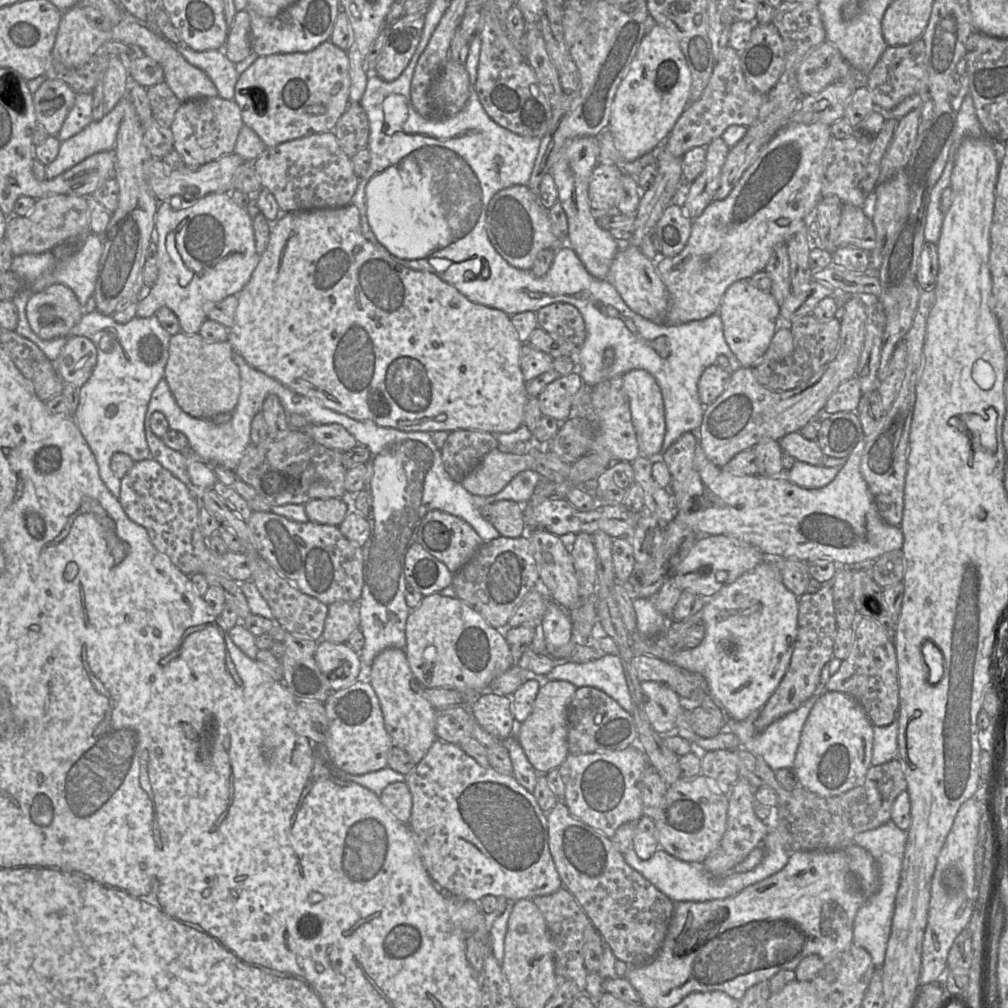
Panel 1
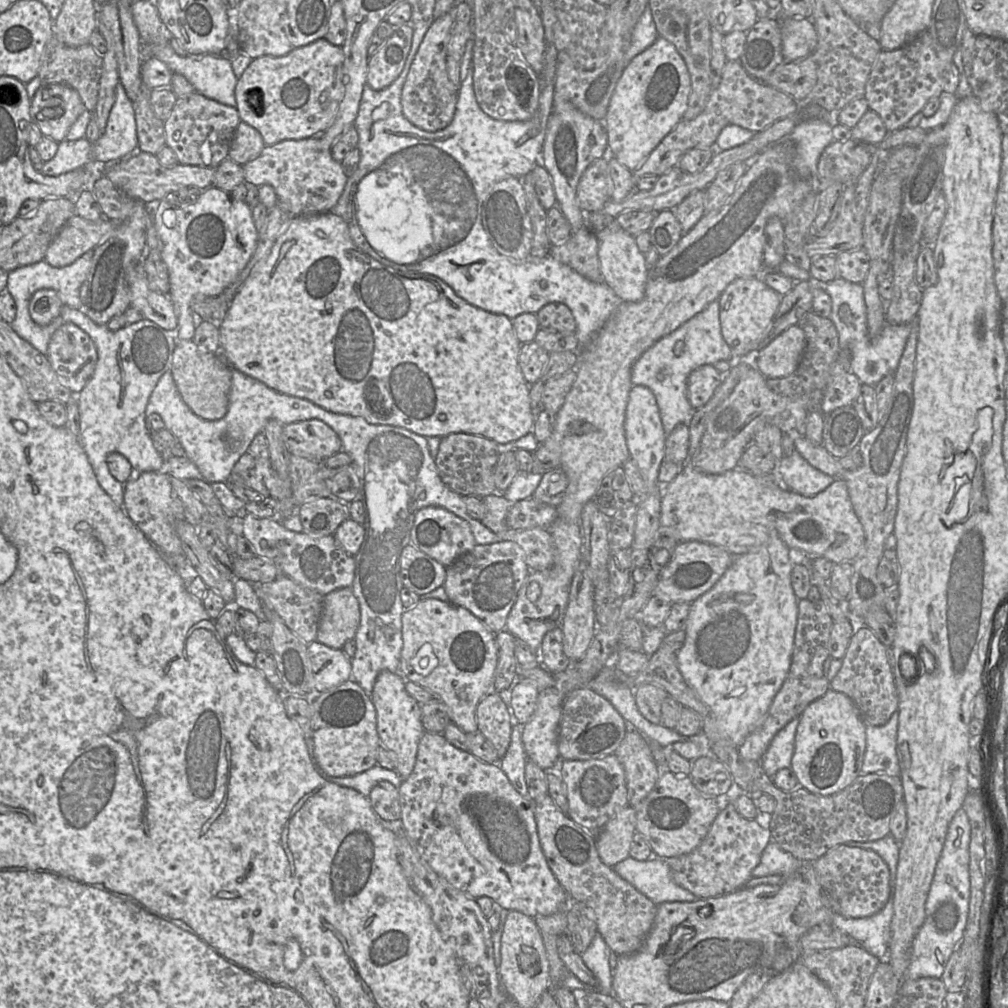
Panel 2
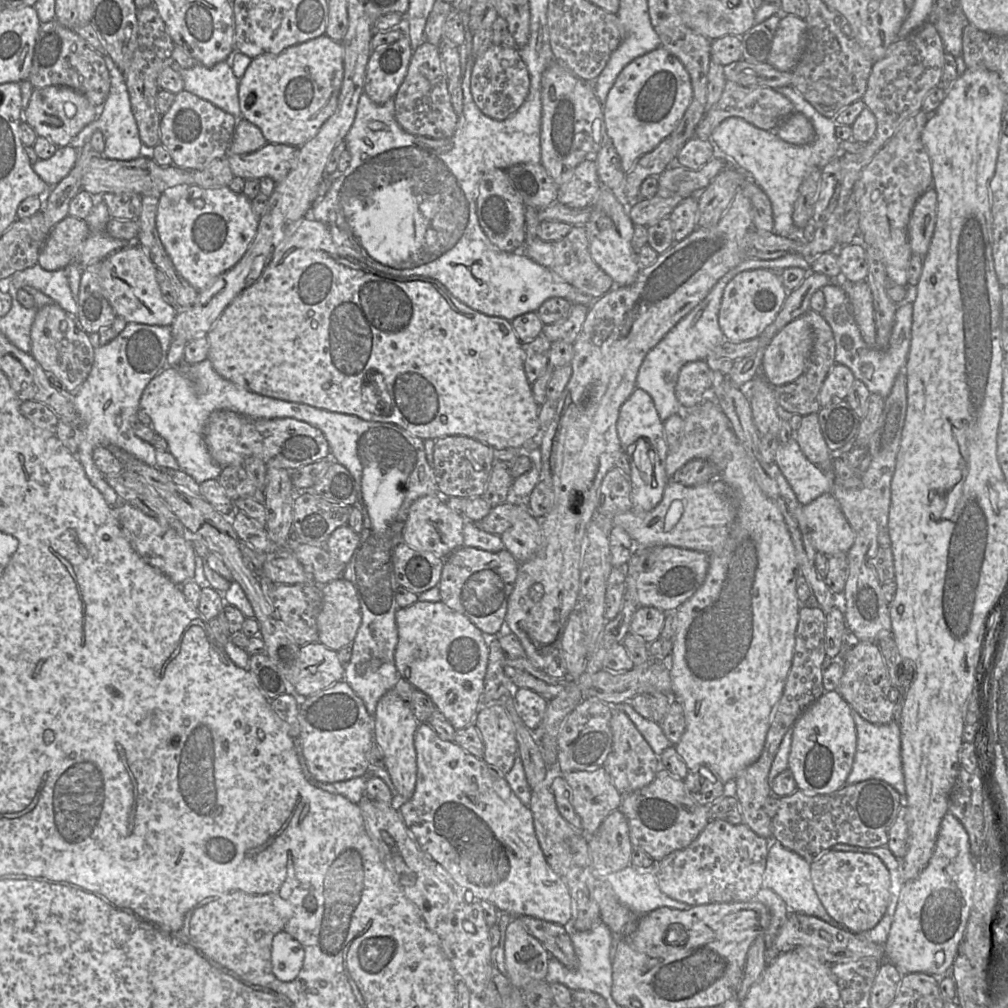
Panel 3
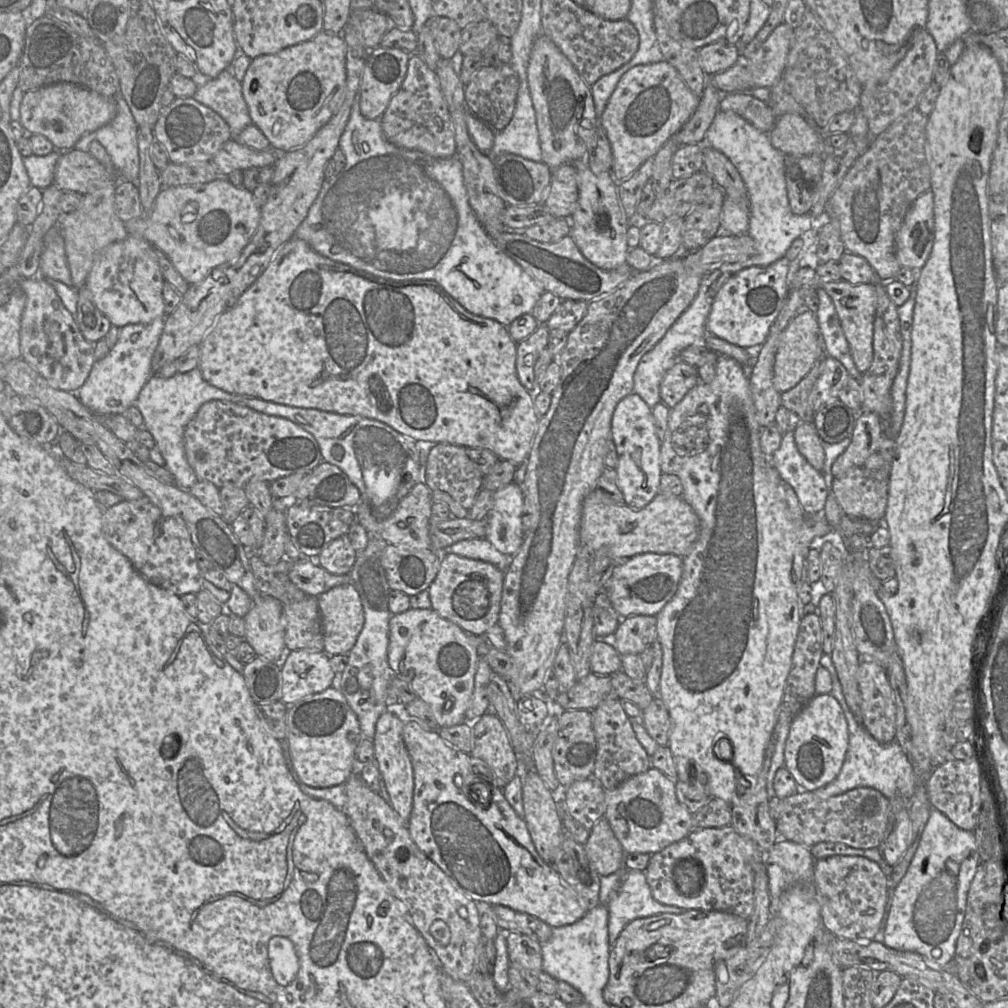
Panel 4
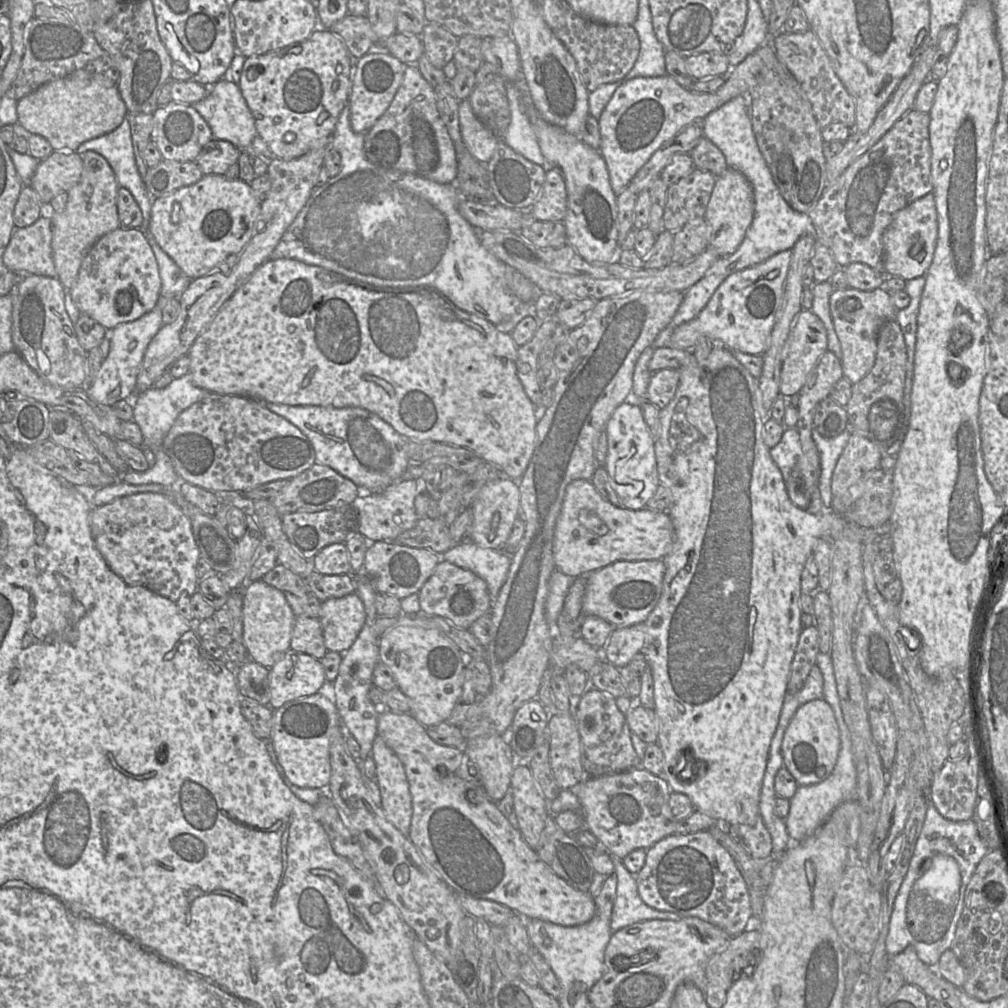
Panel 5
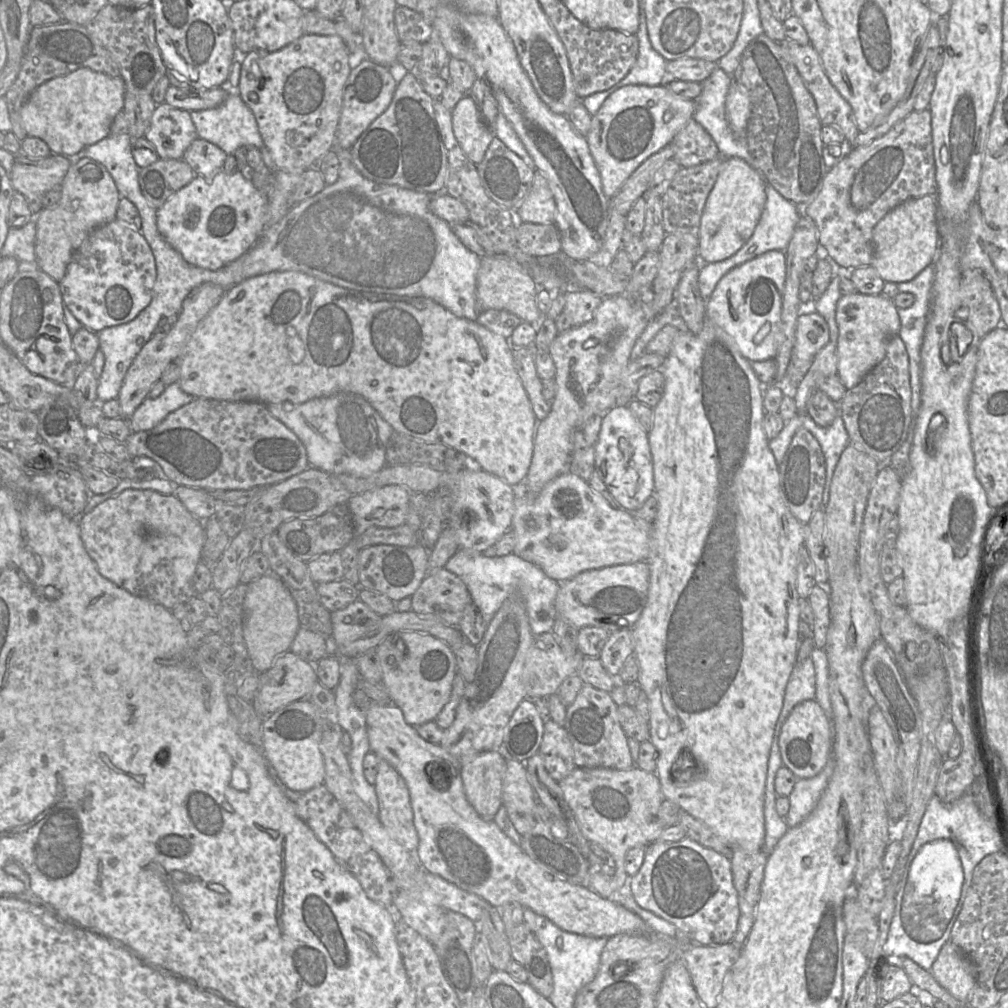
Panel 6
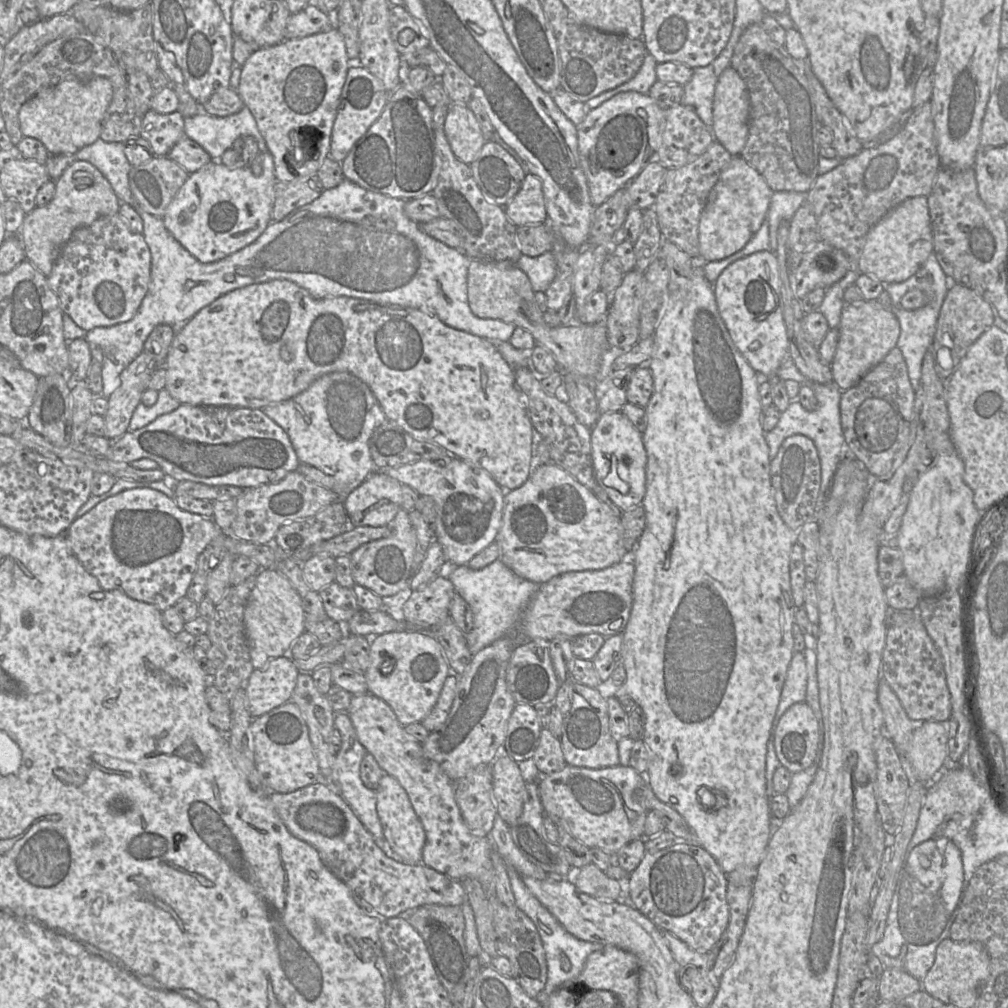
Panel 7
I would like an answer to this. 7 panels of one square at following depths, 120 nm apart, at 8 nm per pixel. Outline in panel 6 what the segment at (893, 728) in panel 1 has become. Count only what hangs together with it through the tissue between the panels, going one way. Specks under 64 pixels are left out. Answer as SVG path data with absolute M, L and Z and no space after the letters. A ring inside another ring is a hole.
M830 755L822 771L809 779L798 779L789 795L789 812L785 817L789 828L803 822L815 809L835 767L835 758Z

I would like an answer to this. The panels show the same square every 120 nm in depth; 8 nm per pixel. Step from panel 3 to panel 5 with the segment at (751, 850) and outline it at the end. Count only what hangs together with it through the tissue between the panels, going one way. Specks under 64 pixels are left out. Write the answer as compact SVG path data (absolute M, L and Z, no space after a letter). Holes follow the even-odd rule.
M707 830L661 839L646 850L645 864L635 877L640 898L656 910L700 918L731 937L753 922L746 883L731 855Z

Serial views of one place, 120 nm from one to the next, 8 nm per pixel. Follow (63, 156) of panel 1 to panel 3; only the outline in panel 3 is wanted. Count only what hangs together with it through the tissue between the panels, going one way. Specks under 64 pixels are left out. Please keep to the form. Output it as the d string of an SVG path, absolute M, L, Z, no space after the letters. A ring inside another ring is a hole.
M106 55L104 59L109 70L111 87L105 103L101 106L99 116L94 120L93 132L89 135L93 135L97 130L103 133L105 147L102 156L105 158L122 161L134 160L146 154L147 150L144 148L143 142L140 139L138 125L133 115L130 96L123 73L110 56ZM71 145L58 147L49 159L39 159L32 165L35 173L50 187L58 184L73 169L79 156L79 150Z

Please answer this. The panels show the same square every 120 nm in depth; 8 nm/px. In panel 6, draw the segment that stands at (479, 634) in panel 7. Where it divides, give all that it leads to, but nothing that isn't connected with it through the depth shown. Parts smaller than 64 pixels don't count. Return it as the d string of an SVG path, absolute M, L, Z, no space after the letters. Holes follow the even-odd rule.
M459 548L444 568L457 575L467 586L472 602L479 608L489 624L504 601L513 592L520 592L526 602L529 624L534 635L552 631L558 617L555 601L560 582L549 578L538 566L523 560L514 553L488 557L482 552Z

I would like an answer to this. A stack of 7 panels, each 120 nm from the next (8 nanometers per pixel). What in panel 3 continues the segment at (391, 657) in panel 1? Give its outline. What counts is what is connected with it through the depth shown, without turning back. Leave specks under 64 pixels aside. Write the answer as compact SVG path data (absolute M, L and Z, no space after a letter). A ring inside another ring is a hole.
M394 689L386 692L378 701L374 714L374 742L384 755L384 767L396 789L394 804L399 806L409 800L417 782L417 753L414 744L415 732L419 723L409 702L404 701Z

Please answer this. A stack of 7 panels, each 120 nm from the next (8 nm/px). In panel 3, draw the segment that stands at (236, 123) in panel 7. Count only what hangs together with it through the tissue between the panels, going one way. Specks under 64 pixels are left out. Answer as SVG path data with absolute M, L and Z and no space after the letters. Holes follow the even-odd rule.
M230 61L213 67L195 63L191 68L174 64L184 82L184 90L204 99L221 110L243 119L239 105L239 80L235 77Z

